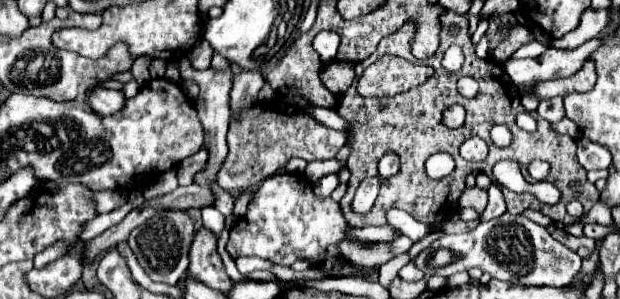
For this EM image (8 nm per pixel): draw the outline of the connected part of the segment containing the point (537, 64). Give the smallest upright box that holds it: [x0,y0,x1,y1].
[504,40,600,112]

